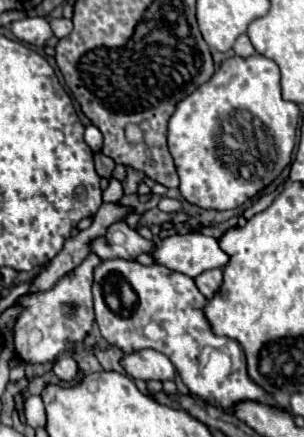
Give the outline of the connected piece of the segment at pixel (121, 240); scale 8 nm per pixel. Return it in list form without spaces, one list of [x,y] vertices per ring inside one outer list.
[[[114,223],[104,237],[98,237],[92,241],[92,253],[96,253],[100,259],[128,259],[136,261],[142,253],[154,253],[156,241],[148,241],[140,237],[134,229],[130,229],[126,223]]]

